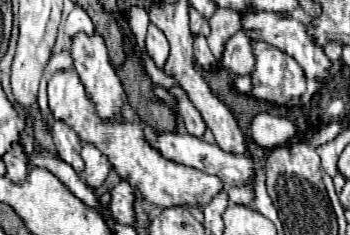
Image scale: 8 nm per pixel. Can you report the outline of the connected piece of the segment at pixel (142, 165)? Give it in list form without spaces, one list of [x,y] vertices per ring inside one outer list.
[[[59,70],[49,80],[49,108],[55,120],[65,122],[75,130],[75,134],[89,144],[95,144],[113,164],[113,170],[119,174],[121,180],[129,182],[143,200],[149,204],[155,204],[159,208],[169,206],[183,206],[183,204],[207,204],[221,188],[221,180],[205,174],[195,168],[187,168],[181,164],[175,164],[171,160],[165,160],[159,150],[155,150],[145,136],[145,126],[139,116],[133,118],[109,118],[109,124],[103,122],[95,114],[95,106],[91,98],[87,98],[85,86],[81,84],[75,70]]]

